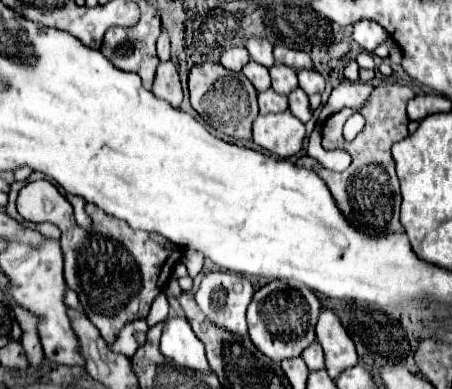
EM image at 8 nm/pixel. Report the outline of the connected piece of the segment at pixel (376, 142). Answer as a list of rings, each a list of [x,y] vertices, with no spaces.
[[[385,83],[375,87],[375,95],[371,95],[371,103],[363,107],[365,127],[363,131],[353,139],[345,141],[343,137],[343,125],[353,115],[351,109],[343,109],[335,115],[331,115],[323,123],[323,147],[325,149],[345,149],[351,155],[351,165],[343,173],[329,171],[319,165],[319,161],[303,155],[297,159],[299,167],[313,169],[333,191],[335,201],[339,203],[339,209],[353,219],[353,223],[367,233],[391,233],[391,231],[403,231],[403,225],[399,221],[399,207],[401,207],[401,193],[399,193],[399,181],[395,175],[395,163],[391,157],[391,145],[395,141],[401,141],[407,137],[407,113],[405,105],[409,99],[415,97],[415,91],[409,85],[399,83]]]

